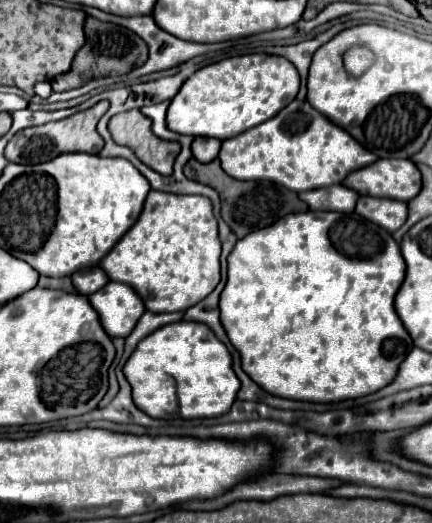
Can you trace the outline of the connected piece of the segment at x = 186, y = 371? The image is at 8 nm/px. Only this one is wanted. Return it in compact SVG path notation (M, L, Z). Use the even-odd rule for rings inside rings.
M177 321L139 341L123 373L133 389L135 405L155 419L211 419L225 415L241 387L231 369L227 347L205 323Z

